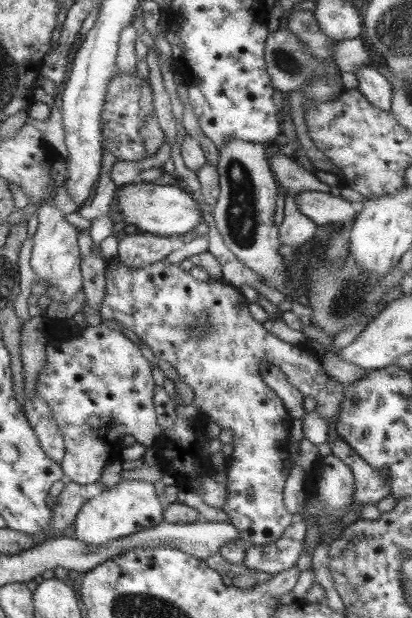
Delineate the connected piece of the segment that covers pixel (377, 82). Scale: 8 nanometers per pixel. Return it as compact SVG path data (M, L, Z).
M371 64L355 68L353 75L357 77L357 90L372 106L384 112L390 111L391 87L385 76L377 72Z

